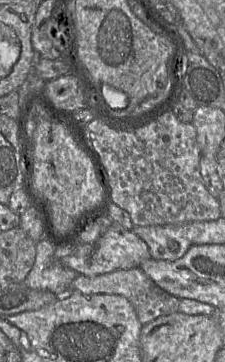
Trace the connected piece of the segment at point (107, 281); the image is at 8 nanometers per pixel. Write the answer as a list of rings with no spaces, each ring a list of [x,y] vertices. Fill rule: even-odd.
[[[139,267],[120,269],[96,276],[79,274],[71,283],[70,290],[80,291],[83,294],[122,295],[131,302],[142,325],[160,316],[177,312],[180,300],[157,286]]]

